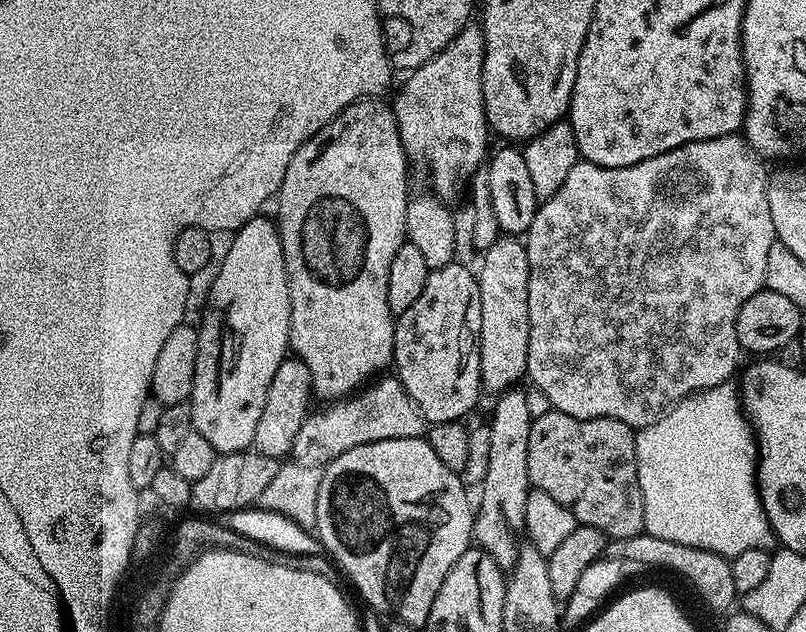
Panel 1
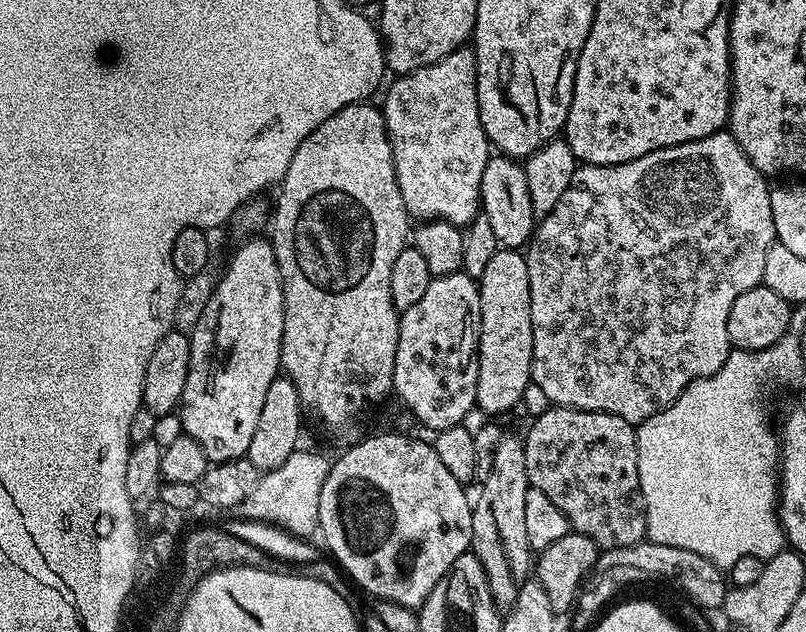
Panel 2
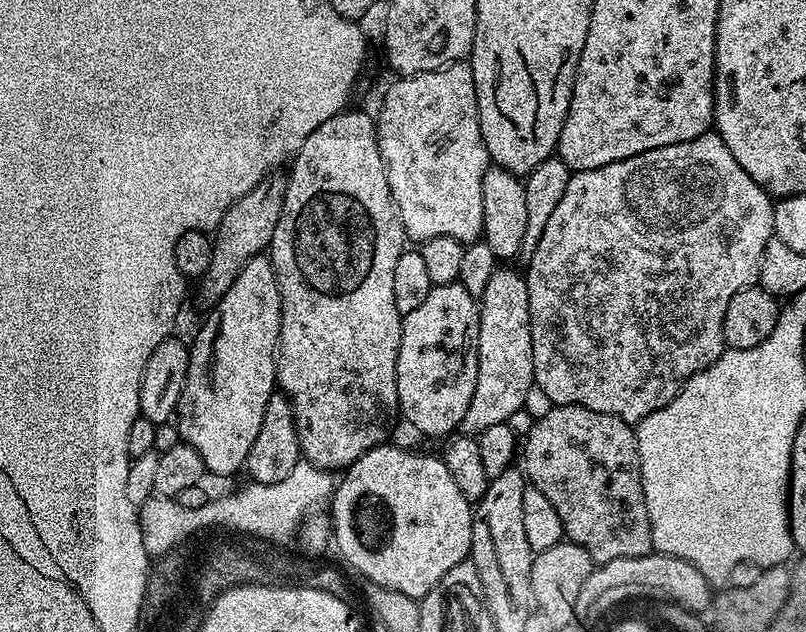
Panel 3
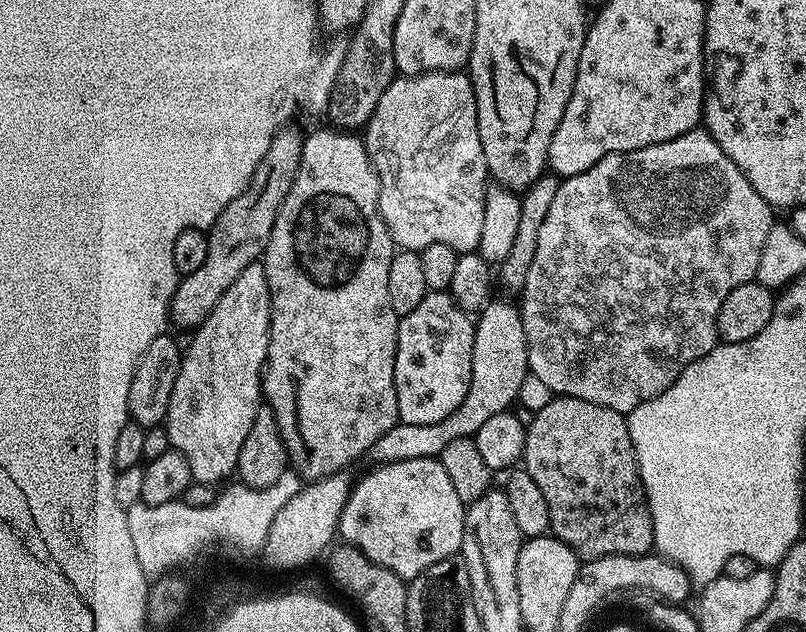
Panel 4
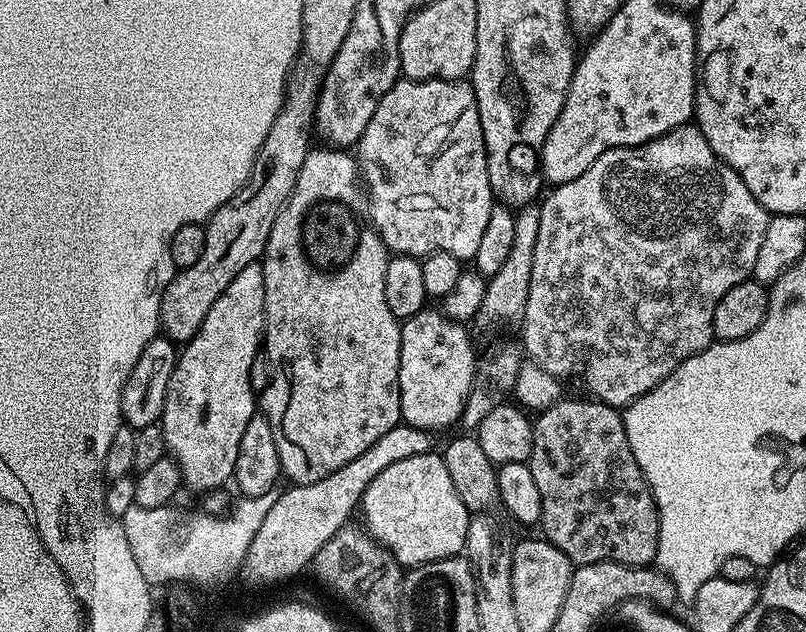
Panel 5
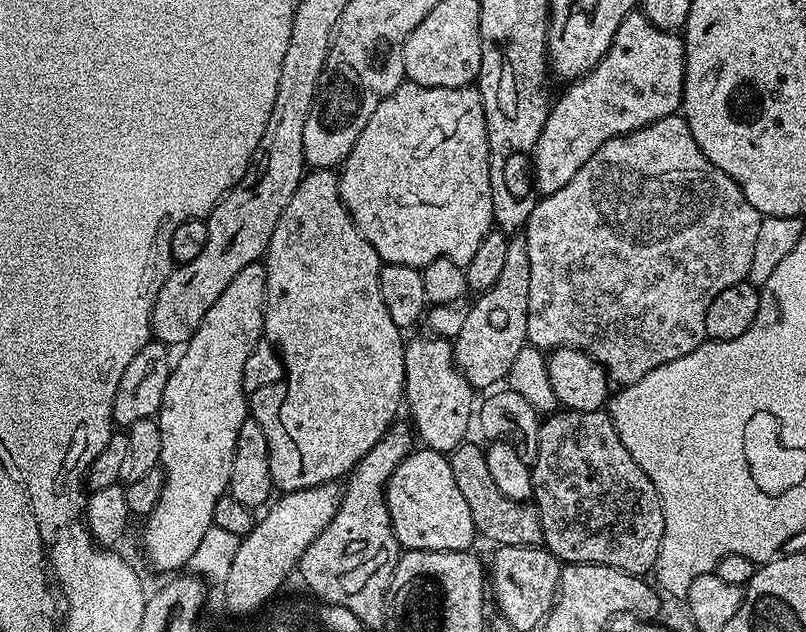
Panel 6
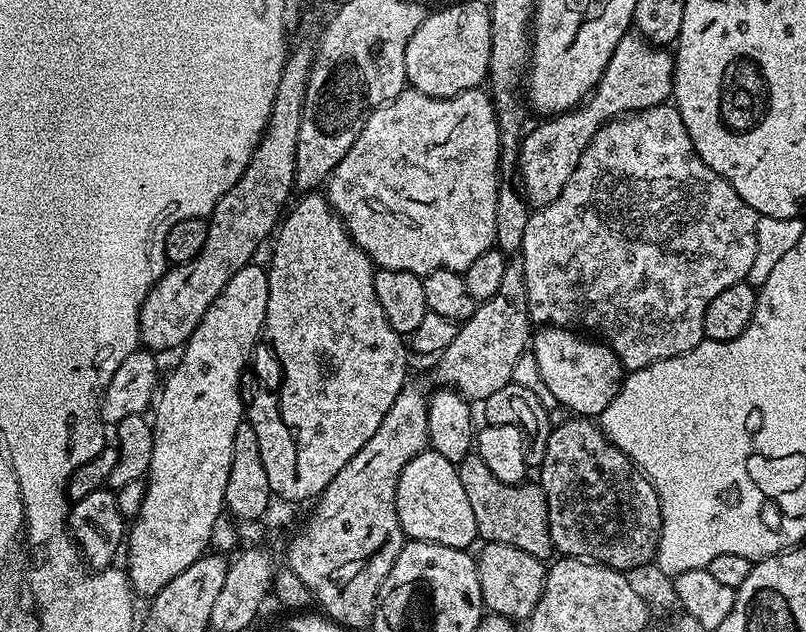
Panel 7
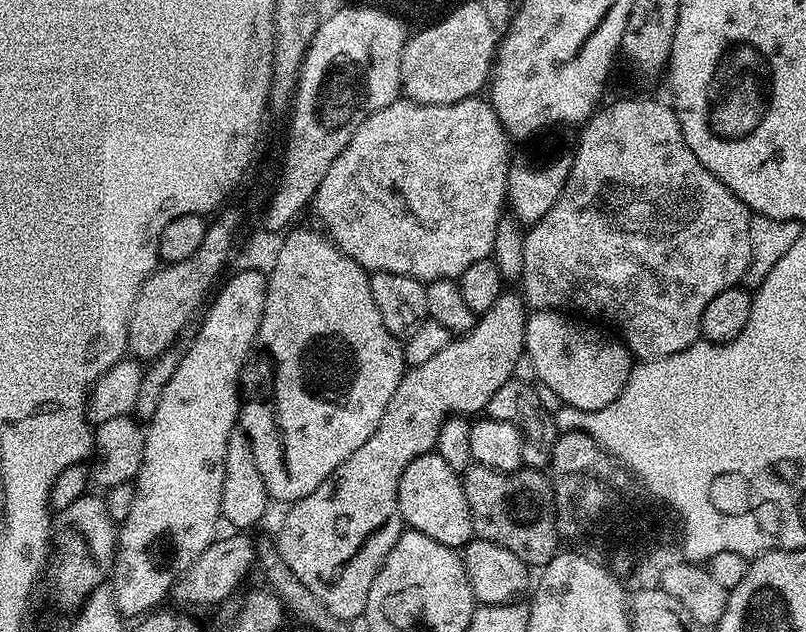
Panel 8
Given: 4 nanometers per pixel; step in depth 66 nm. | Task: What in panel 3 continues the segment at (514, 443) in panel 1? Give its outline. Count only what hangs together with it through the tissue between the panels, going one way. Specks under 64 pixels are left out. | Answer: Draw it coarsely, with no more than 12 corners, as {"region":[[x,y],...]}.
{"region":[[523,473],[489,481],[476,504],[515,605],[528,604],[534,555]]}

